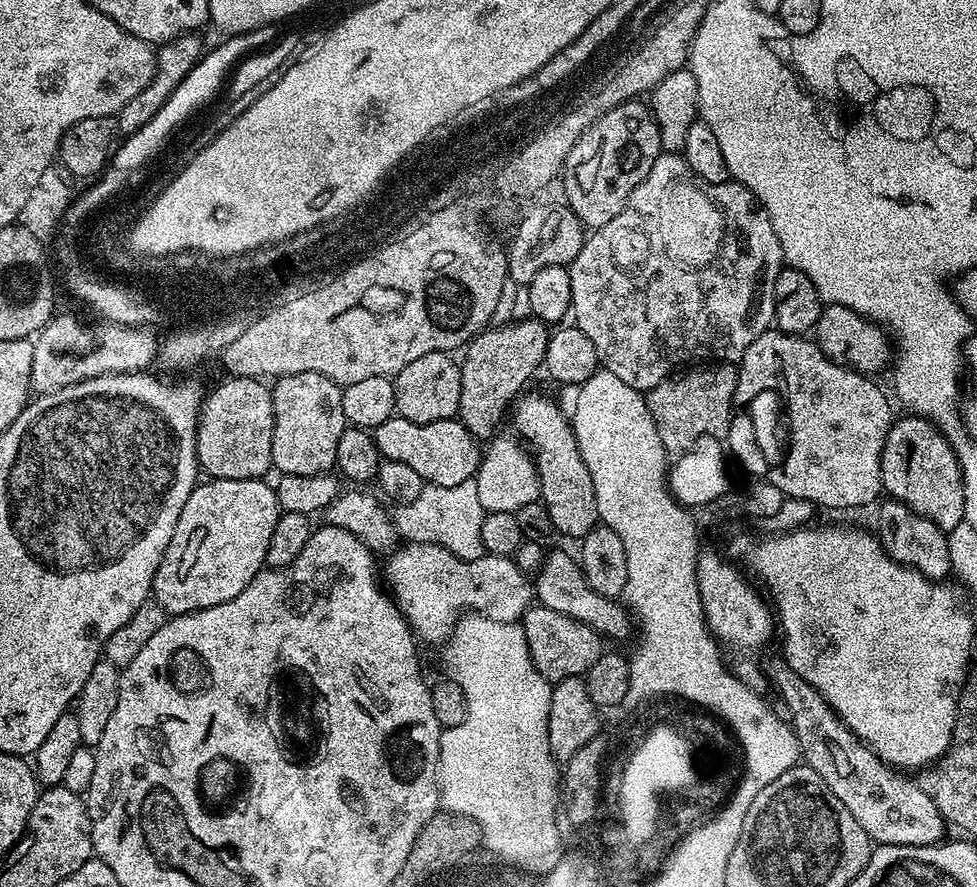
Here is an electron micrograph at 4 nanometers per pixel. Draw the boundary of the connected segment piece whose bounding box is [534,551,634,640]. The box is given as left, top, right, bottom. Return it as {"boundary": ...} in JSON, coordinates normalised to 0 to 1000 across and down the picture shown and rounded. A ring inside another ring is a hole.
{"boundary":[[[562,621],[557,629],[557,636],[547,649],[547,672],[556,684],[571,688],[571,692],[579,692],[604,706],[615,718],[626,722],[639,722],[648,716],[649,699],[642,684],[632,679],[627,673],[617,672],[609,667],[600,656],[598,644],[594,641],[591,628],[581,622]]]}

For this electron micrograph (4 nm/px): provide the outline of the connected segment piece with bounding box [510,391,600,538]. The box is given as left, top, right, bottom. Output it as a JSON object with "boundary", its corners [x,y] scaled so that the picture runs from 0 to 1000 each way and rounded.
{"boundary":[[[544,442],[527,452],[522,474],[536,486],[535,495],[542,502],[553,537],[553,564],[563,579],[566,596],[577,604],[597,607],[605,595],[614,591],[612,561],[608,557],[608,543],[604,543],[604,530],[600,530],[600,521],[596,521],[579,464],[563,448]]]}

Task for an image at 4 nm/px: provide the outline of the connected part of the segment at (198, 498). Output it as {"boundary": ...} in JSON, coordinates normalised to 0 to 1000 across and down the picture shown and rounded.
{"boundary":[[[217,539],[212,543],[214,546],[202,545],[194,561],[190,561],[190,570],[186,570],[186,579],[182,579],[182,593],[178,593],[174,616],[170,616],[170,625],[166,625],[166,634],[156,657],[155,671],[172,692],[189,694],[191,690],[205,690],[209,685],[235,679],[235,674],[248,670],[250,662],[271,639],[276,605],[280,603],[280,593],[285,593],[289,574],[282,551],[277,545],[273,546],[273,540]]]}

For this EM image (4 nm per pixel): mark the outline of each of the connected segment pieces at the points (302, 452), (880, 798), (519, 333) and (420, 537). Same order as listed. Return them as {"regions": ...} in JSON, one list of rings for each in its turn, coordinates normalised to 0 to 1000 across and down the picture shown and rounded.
{"regions":[[[[297,422],[277,434],[280,458],[278,528],[290,536],[330,536],[344,524],[346,498],[354,481],[350,437],[330,422]]],[[[801,738],[786,740],[780,744],[780,756],[794,775],[796,784],[807,797],[811,824],[819,839],[822,860],[831,866],[862,900],[862,909],[878,922],[878,931],[886,936],[889,947],[898,953],[922,952],[948,954],[967,946],[968,926],[960,909],[946,894],[937,878],[928,879],[911,861],[906,861],[884,835],[879,834],[856,806],[841,782],[817,760]]],[[[539,360],[528,361],[525,365],[510,366],[511,364],[509,364],[507,368],[501,368],[495,373],[490,374],[485,382],[480,383],[474,393],[475,406],[470,407],[471,425],[473,426],[473,449],[471,450],[469,472],[471,477],[477,480],[477,485],[481,485],[481,489],[488,498],[503,497],[513,486],[512,477],[518,474],[521,468],[522,457],[541,436],[541,434],[539,435],[540,427],[549,418],[554,418],[563,370],[556,361]]],[[[486,540],[469,548],[448,548],[435,545],[428,561],[410,567],[405,577],[405,595],[423,613],[451,613],[470,631],[488,631],[496,625],[493,611],[493,593],[496,575],[493,561],[489,561]]]]}

